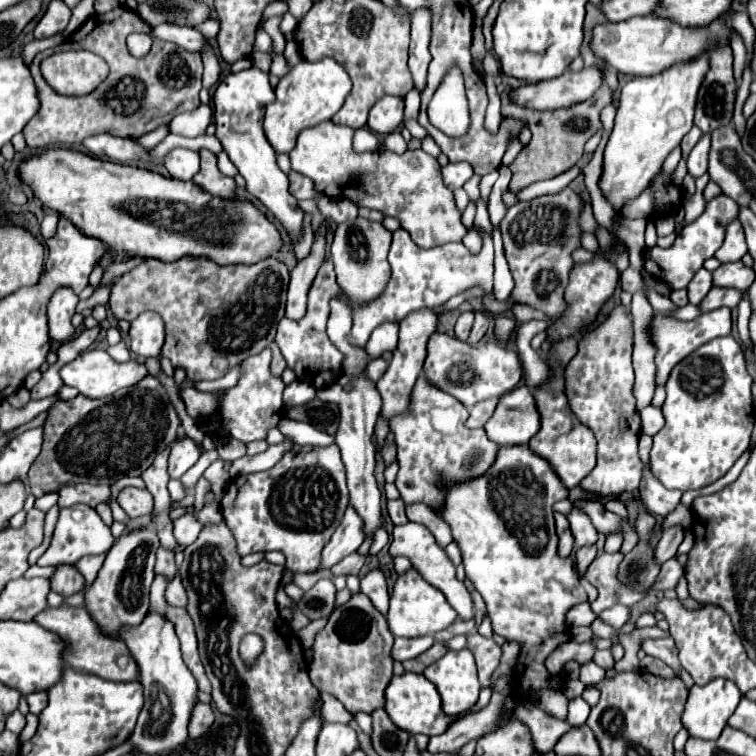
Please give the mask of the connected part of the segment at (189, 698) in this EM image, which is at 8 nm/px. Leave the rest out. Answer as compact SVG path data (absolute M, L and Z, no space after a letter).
M151 612L139 626L123 626L121 638L125 640L131 656L137 662L139 682L143 684L145 696L145 706L127 744L133 744L135 748L147 754L157 754L163 750L175 750L175 746L183 746L183 742L187 742L189 738L187 722L197 702L199 688L193 674L187 670L181 658L179 638L175 634L173 624L165 616Z

